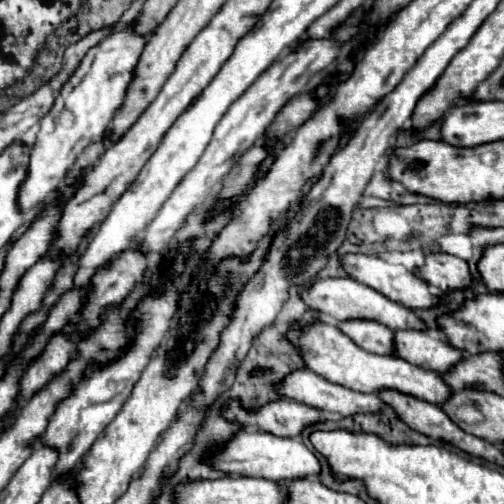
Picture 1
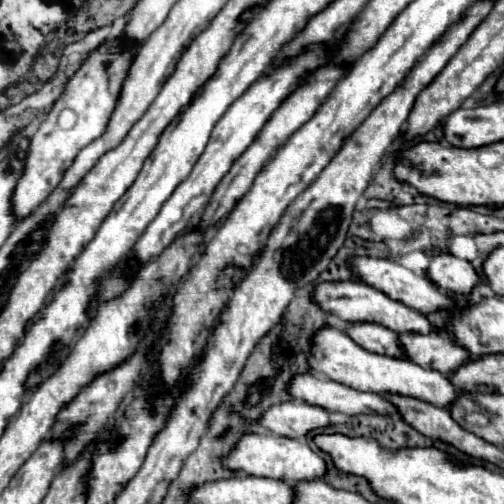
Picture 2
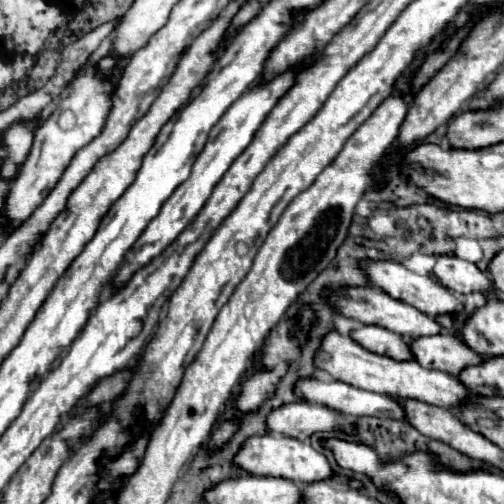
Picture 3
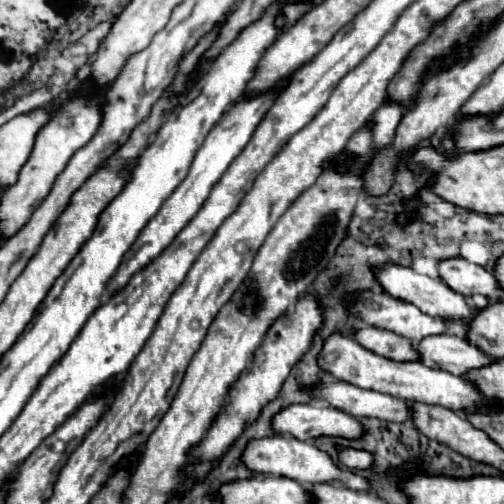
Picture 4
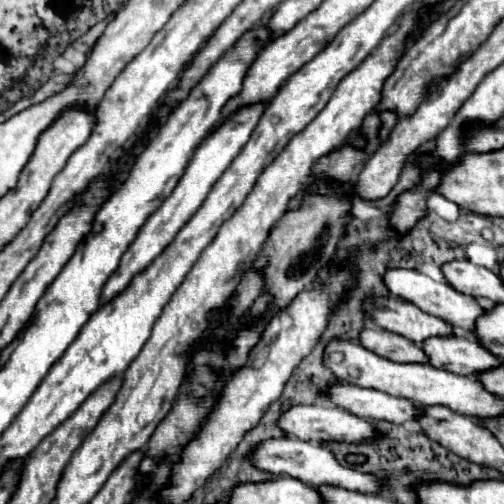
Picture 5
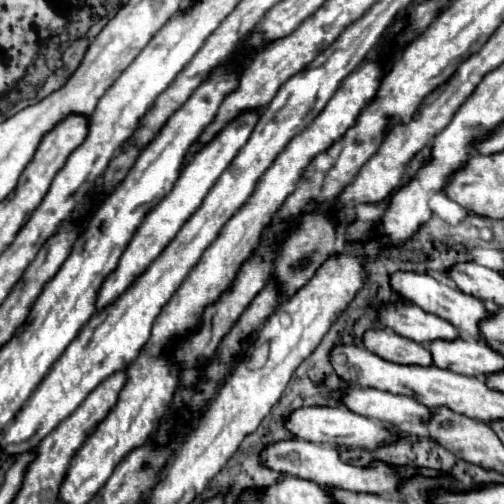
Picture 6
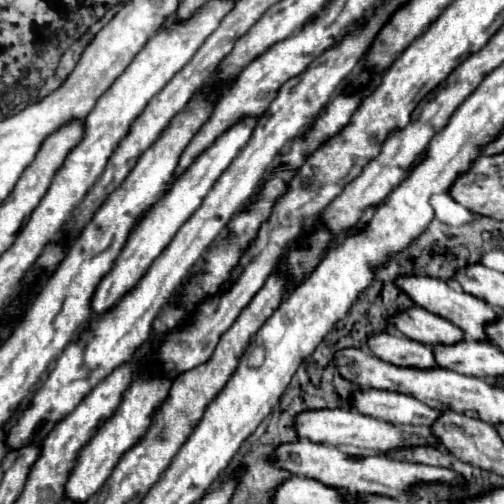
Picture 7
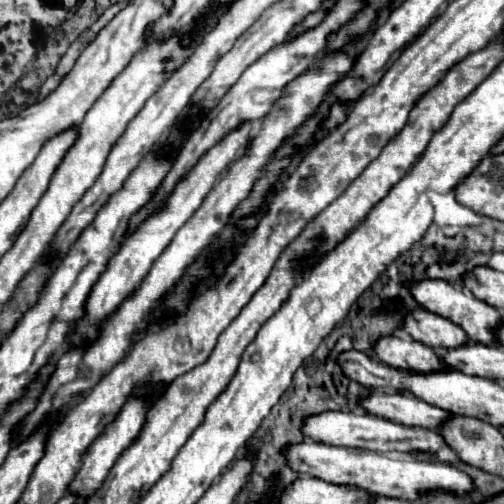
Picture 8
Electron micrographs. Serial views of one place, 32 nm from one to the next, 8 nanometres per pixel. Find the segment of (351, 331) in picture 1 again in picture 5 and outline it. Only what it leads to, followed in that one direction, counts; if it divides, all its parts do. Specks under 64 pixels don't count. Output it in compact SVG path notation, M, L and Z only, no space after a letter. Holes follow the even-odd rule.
M366 326L360 332L360 344L370 352L392 362L426 362L426 354L422 352L420 346L416 346L412 340L400 334L382 328Z

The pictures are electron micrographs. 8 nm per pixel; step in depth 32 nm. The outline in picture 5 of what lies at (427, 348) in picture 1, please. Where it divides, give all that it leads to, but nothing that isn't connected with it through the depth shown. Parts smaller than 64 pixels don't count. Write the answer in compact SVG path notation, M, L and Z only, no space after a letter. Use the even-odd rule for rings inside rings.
M434 336L422 342L422 350L428 356L428 364L448 370L460 376L474 376L500 364L500 358L492 356L476 340L458 336Z

